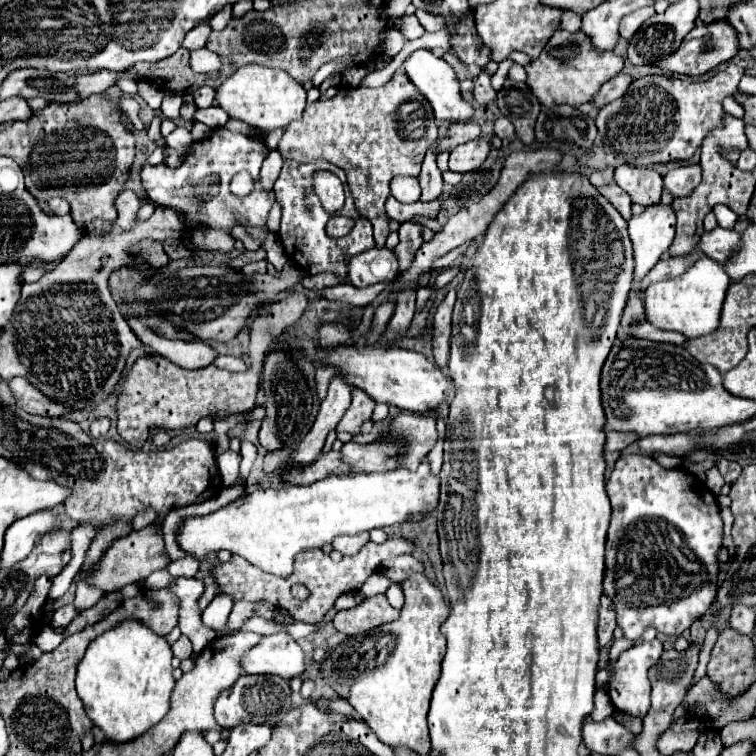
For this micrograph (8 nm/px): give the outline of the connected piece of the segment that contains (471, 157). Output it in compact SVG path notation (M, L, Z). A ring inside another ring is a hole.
M476 138L472 142L466 142L450 152L450 170L452 172L474 172L482 166L490 152L490 144L482 138Z

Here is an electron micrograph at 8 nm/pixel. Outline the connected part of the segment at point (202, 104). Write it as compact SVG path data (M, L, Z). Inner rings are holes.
M202 86L202 88L198 88L198 90L194 92L194 102L196 102L198 108L208 108L208 106L214 104L214 96L216 96L214 88Z

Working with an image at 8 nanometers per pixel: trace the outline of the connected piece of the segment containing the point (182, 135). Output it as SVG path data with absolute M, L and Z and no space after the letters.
M177 126L176 129L165 138L165 141L168 147L174 148L180 152L182 156L186 154L193 142L191 132L182 126Z

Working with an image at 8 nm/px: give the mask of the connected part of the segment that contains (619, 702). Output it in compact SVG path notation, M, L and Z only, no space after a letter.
M652 640L652 642L640 642L636 644L634 648L622 652L618 656L618 660L612 664L612 674L610 674L610 680L608 680L608 694L614 702L614 706L626 714L632 714L632 716L638 716L638 718L644 718L650 710L650 682L648 682L648 668L658 662L660 658L660 652L662 652L662 642L660 640Z

